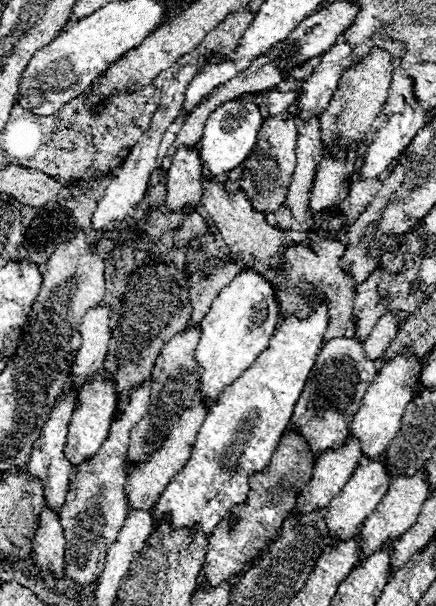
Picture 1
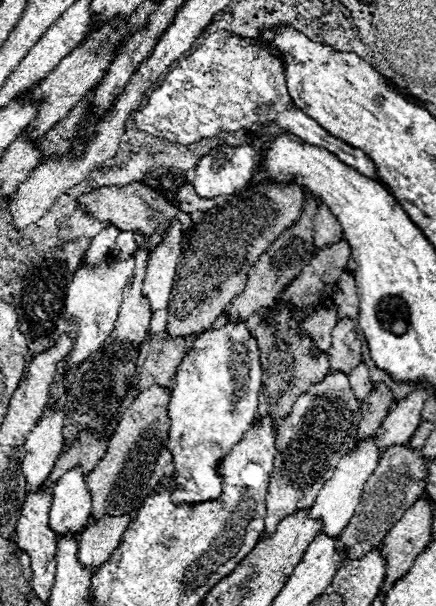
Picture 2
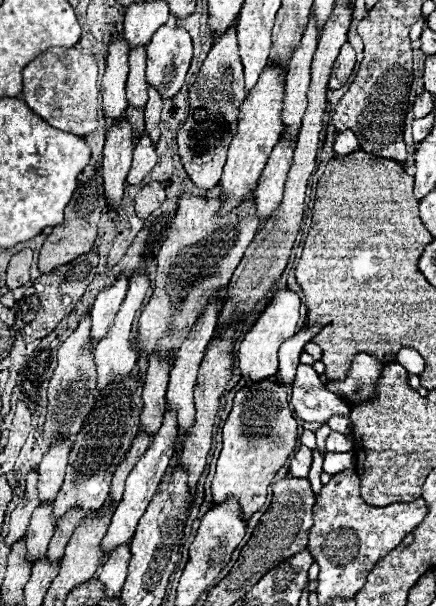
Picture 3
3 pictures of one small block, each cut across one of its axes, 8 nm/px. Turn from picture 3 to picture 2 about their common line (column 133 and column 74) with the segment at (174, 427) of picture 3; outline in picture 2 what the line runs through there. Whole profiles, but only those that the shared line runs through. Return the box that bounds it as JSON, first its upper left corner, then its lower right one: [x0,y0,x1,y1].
[48,468,92,538]

